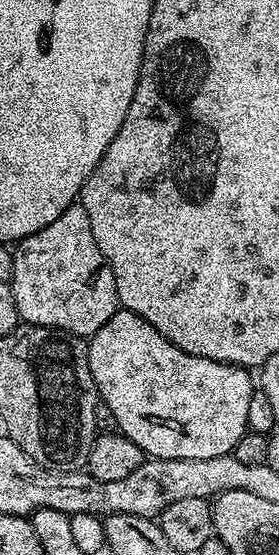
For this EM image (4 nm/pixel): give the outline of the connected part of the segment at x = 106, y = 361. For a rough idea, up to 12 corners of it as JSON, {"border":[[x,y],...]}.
{"border":[[121,308],[89,339],[118,430],[151,458],[233,454],[247,367]]}

